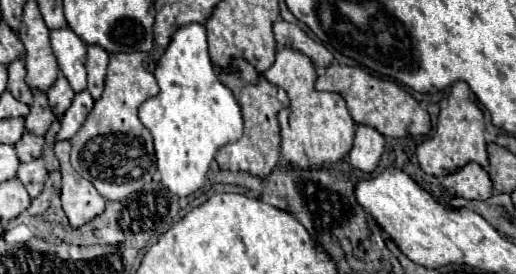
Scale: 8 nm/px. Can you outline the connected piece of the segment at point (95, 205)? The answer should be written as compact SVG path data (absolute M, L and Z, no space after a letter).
M56 141L56 157L62 173L62 209L72 227L80 227L104 211L106 199L94 189L90 181L84 181L70 165L70 141Z

